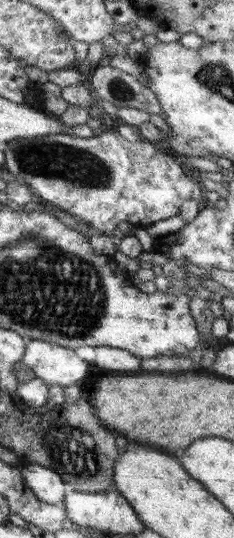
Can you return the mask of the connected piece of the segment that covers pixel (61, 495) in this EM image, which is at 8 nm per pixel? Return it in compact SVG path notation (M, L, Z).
M37 464L21 465L21 469L27 486L40 501L54 505L65 503L70 486L57 471Z

